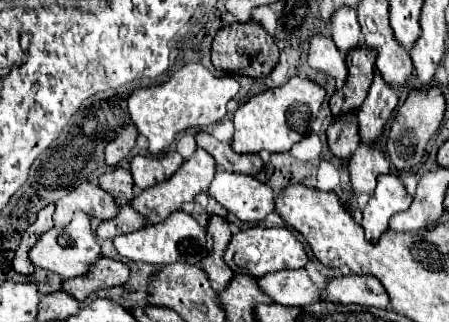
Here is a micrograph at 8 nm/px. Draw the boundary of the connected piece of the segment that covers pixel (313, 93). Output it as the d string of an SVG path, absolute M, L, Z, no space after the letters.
M293 77L281 87L267 89L267 91L263 91L259 95L251 97L247 103L243 103L235 111L235 117L233 117L235 135L233 135L233 141L231 141L233 149L237 153L259 153L263 149L269 151L269 153L285 153L285 151L289 151L295 143L299 143L309 133L309 125L317 117L323 99L325 99L325 89L319 87L317 83L313 83L311 79L303 79L303 77Z

